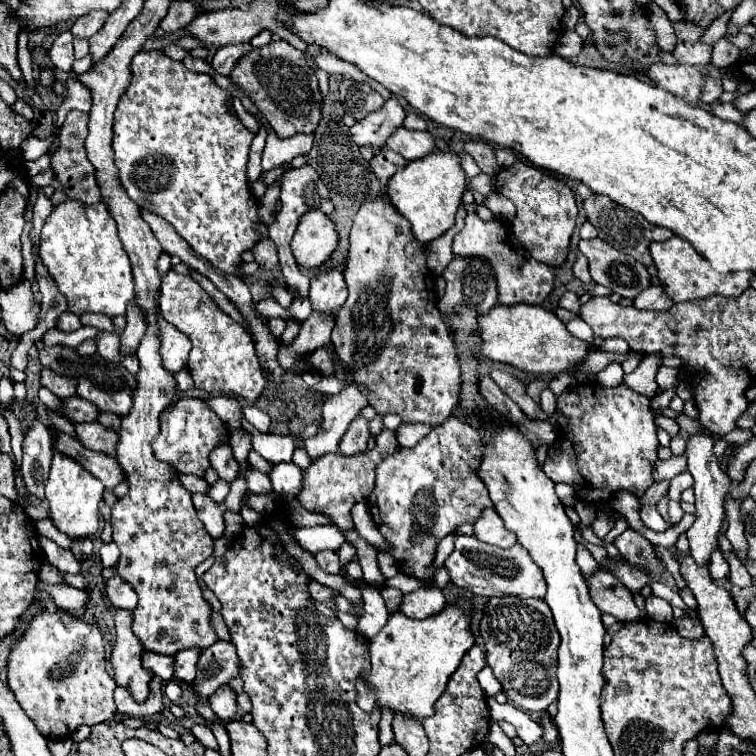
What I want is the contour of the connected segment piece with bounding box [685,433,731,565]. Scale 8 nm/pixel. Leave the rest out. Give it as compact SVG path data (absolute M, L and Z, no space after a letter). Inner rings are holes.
M693 435L689 437L689 445L685 451L689 459L689 473L695 479L695 523L685 533L691 547L691 557L697 561L697 565L707 565L711 561L711 553L717 547L717 533L723 523L723 501L725 493L731 487L731 479L725 477L725 473L719 469L719 459L713 455L713 439L709 435Z

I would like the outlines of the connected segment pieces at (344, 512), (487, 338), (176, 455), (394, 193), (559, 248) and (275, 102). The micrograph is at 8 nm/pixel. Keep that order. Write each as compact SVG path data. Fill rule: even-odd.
M383 429L381 435L375 439L373 451L369 451L369 453L359 453L359 455L353 455L353 457L345 457L341 453L323 455L323 457L315 459L303 471L303 489L297 495L299 503L307 511L327 515L331 519L331 523L343 531L345 541L357 549L357 559L359 559L359 563L363 567L363 579L369 585L377 585L377 587L385 583L385 579L383 579L383 575L381 575L381 571L377 567L377 549L373 545L369 545L355 531L355 525L353 525L353 519L351 519L351 513L349 511L351 511L351 507L357 501L365 501L369 497L369 493L373 491L373 485L375 485L375 467L385 457L389 457L389 453L393 453L395 447L397 447L397 433L391 431L391 429Z
M495 305L489 313L477 315L477 335L481 339L481 345L475 349L479 359L509 363L529 373L571 373L571 369L589 355L587 343L573 337L565 325L541 305Z
M181 397L177 405L167 407L161 417L161 431L153 439L153 455L159 461L165 461L173 465L179 473L191 473L197 477L203 477L209 465L209 453L217 447L229 441L229 427L207 407L203 399L195 397Z
M439 153L407 163L401 171L397 171L385 189L385 197L389 203L411 223L413 237L419 243L429 243L441 237L455 223L455 213L461 203L461 195L465 191L465 173L461 169L457 153Z
M515 161L509 169L501 169L497 173L495 189L517 205L517 215L511 221L511 229L517 241L521 241L521 245L525 245L525 249L529 249L537 261L549 267L563 265L569 253L569 241L577 217L573 191L557 177L547 175L537 167L525 165L521 161Z
M279 39L265 47L251 49L241 57L241 61L237 61L229 77L245 91L279 137L313 133L317 129L321 119L321 93L317 87L317 77L307 67L303 53L291 47L287 41Z

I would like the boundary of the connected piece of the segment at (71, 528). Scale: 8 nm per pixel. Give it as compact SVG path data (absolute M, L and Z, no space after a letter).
M55 451L49 481L45 485L45 499L49 503L49 519L71 539L85 539L99 531L99 505L103 501L103 483L85 471L77 461Z

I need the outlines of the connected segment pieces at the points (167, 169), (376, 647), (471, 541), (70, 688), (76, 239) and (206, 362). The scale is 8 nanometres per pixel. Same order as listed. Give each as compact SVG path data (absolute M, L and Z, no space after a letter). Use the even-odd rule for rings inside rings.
M141 51L131 61L131 83L115 111L111 145L115 167L129 199L165 217L195 253L217 269L235 275L241 265L239 255L253 249L259 241L253 225L261 221L257 219L257 201L247 183L247 155L255 135L227 113L227 101L231 101L231 95L205 73L193 73L181 61L169 59L161 51Z
M461 599L459 605L447 605L441 613L427 619L409 619L403 613L389 617L385 627L369 643L371 669L361 675L355 685L357 705L371 713L373 709L389 709L393 715L401 713L407 719L421 719L433 715L433 705L447 687L449 677L459 667L461 657L471 649L475 637L469 629L471 603Z
M459 535L455 539L455 549L445 561L451 581L461 587L471 591L473 595L481 597L505 597L505 595L515 595L515 597L545 597L545 579L541 569L535 565L535 561L529 557L529 551L523 549L523 545L513 545L511 549L501 549L495 545L485 545L477 541L475 537Z
M45 609L35 615L25 635L11 649L9 655L9 687L15 693L19 705L25 709L27 717L33 719L37 731L47 739L65 739L79 725L97 725L115 717L117 709L113 703L115 681L105 669L105 641L95 625L71 617L65 611L47 613Z
M69 199L57 205L43 225L39 257L57 283L59 293L67 299L67 311L75 315L91 311L89 307L101 307L97 311L107 317L125 315L127 305L135 299L129 257L103 201L85 207Z
M169 269L163 275L159 307L163 319L175 329L179 329L181 333L185 333L193 343L187 369L197 389L209 393L213 391L233 393L235 397L243 397L251 403L257 401L257 397L265 387L265 377L261 373L255 345L249 333L239 323L235 323L229 315L225 315L197 281Z

